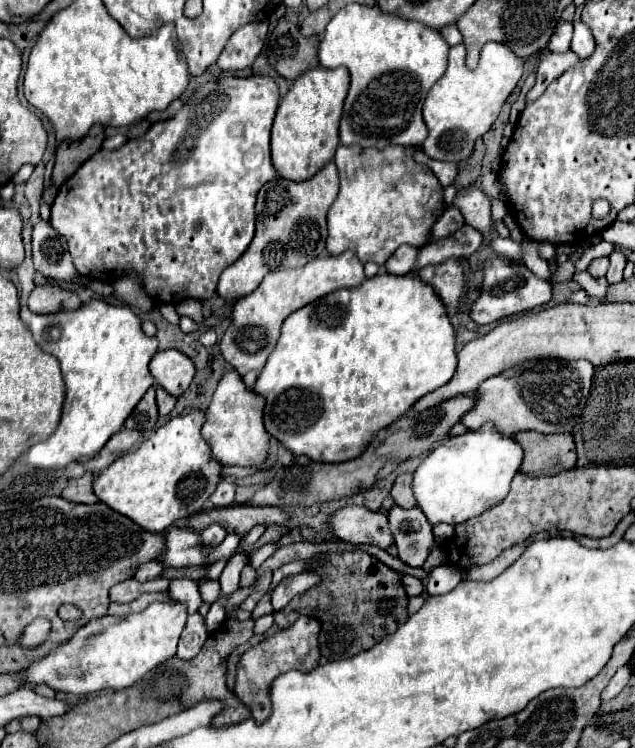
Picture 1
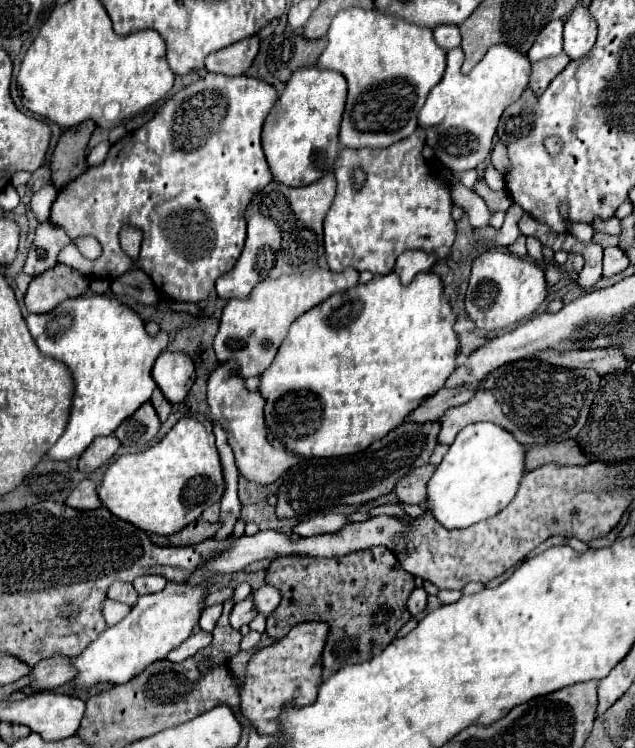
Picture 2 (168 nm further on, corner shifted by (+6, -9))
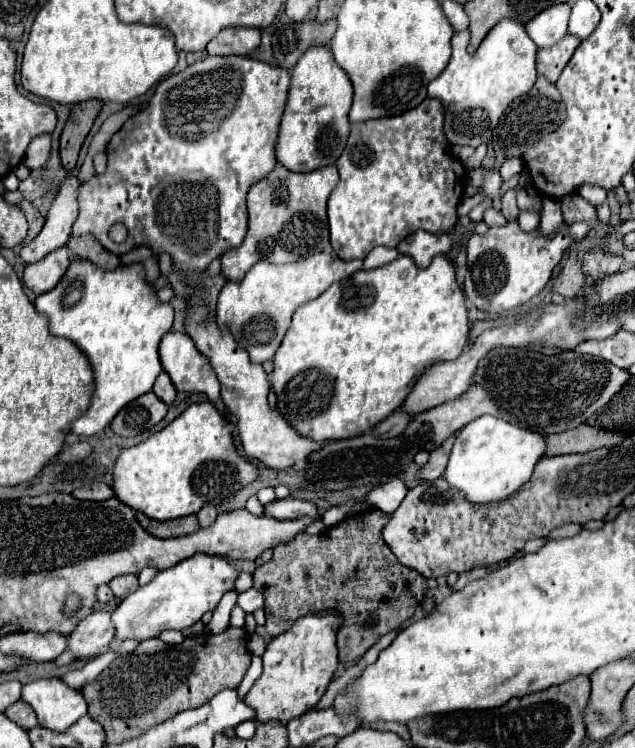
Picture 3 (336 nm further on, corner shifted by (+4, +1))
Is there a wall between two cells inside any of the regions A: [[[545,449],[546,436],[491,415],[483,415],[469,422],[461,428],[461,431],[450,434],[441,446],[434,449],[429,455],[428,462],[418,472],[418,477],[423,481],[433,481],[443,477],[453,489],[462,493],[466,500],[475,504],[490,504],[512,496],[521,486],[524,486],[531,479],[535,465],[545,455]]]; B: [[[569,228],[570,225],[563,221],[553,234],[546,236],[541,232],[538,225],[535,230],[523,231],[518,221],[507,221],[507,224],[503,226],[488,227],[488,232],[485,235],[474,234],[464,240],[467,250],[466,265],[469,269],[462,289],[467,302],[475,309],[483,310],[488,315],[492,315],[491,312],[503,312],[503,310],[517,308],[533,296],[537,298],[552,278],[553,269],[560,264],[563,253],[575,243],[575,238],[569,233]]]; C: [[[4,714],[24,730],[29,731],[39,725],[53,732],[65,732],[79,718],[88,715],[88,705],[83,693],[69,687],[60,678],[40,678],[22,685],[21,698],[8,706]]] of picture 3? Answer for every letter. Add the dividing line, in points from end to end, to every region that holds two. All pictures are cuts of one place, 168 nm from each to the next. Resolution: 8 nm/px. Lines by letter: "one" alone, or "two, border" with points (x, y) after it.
A: two, border (459, 431), (453, 442), (442, 474), (443, 476)
B: one
C: two, border (19, 699), (23, 699), (31, 706), (38, 724)

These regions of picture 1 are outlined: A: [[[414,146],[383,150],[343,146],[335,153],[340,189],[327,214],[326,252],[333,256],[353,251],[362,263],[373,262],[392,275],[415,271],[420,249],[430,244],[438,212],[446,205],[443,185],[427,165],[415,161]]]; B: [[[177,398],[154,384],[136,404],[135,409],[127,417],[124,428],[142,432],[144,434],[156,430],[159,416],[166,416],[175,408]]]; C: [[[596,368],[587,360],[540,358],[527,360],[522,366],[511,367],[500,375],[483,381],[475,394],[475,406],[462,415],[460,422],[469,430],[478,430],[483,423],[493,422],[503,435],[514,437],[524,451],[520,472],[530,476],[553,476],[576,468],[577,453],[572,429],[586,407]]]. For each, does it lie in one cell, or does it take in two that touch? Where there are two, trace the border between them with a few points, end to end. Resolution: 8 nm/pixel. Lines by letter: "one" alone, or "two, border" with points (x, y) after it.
A: two, border (419, 250), (410, 244), (402, 244), (385, 260), (383, 267)
B: two, border (154, 386), (155, 403), (159, 415)
C: two, border (570, 433), (545, 434), (535, 430), (526, 430), (517, 432), (513, 436)

